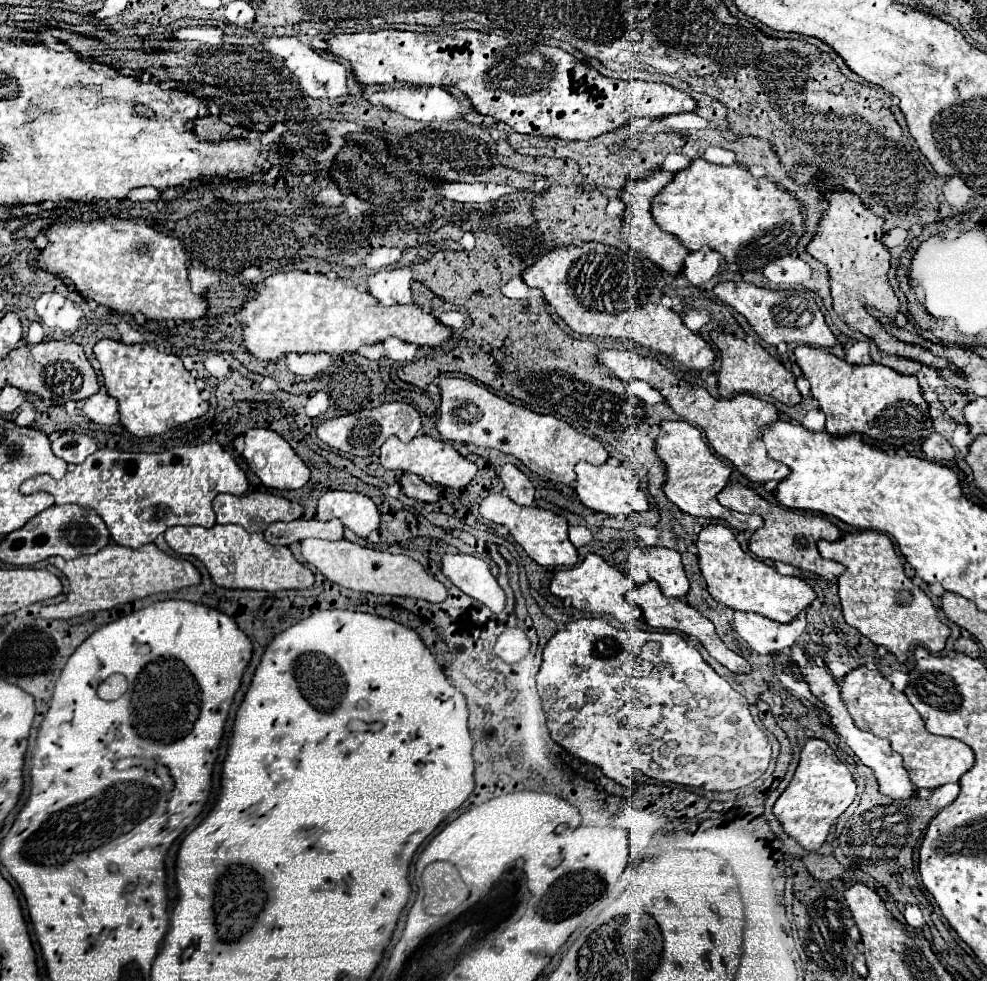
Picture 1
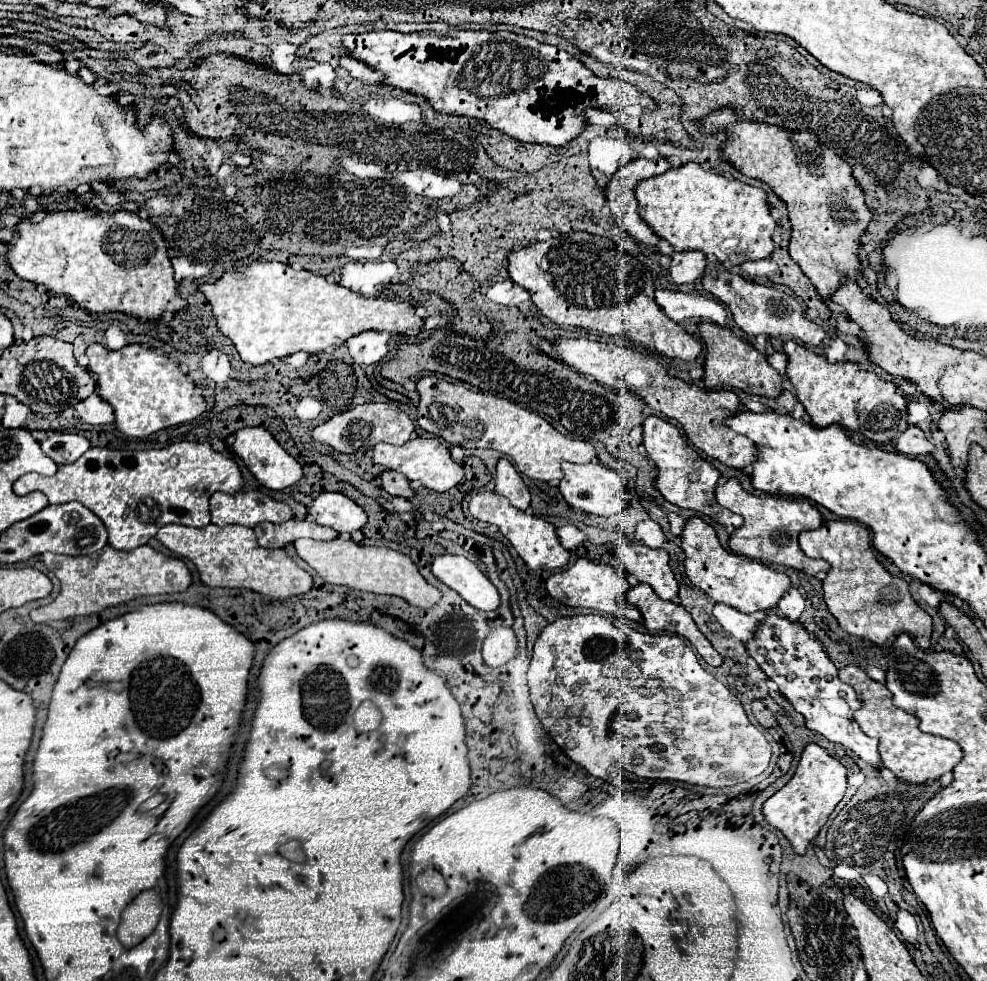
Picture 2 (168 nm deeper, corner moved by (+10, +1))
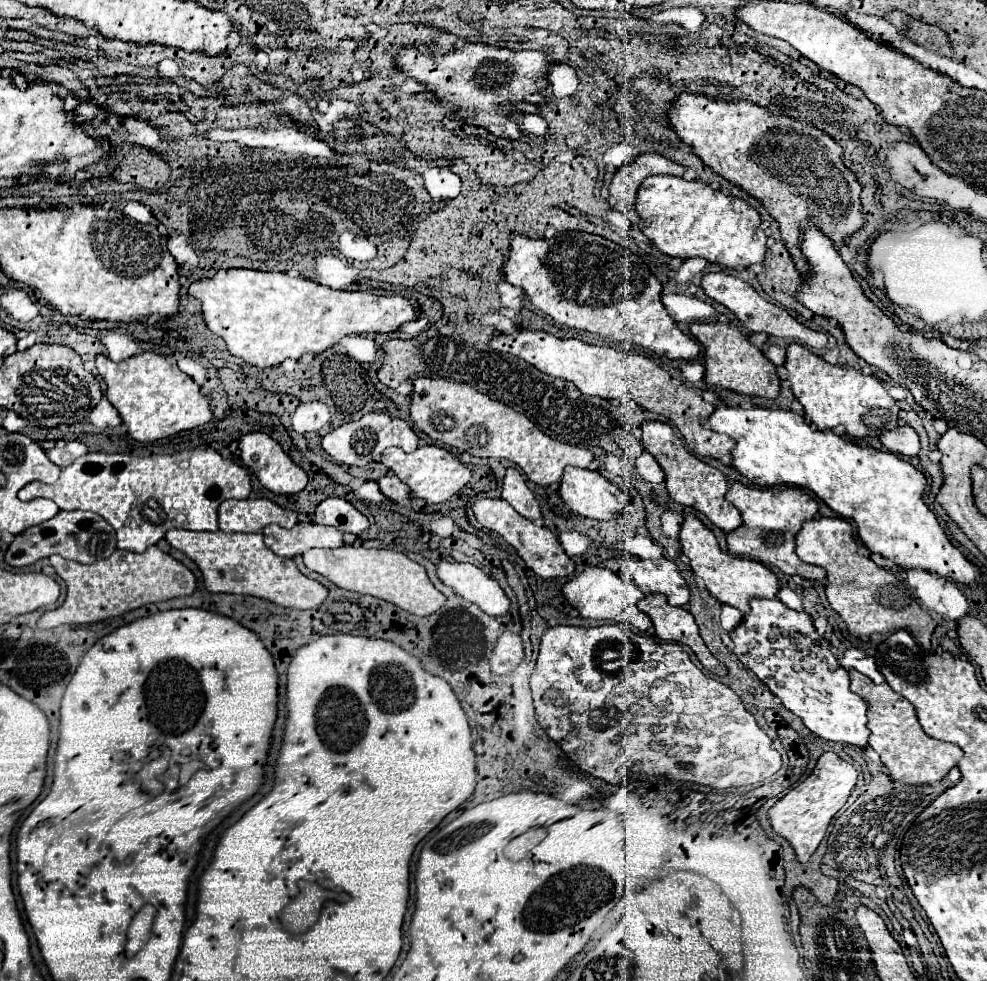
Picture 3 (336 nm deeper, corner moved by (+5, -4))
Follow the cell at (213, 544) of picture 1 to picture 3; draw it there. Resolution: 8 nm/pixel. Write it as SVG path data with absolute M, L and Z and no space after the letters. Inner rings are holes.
M169 530L165 540L185 552L203 572L205 588L209 592L223 592L223 594L243 594L243 596L257 596L265 598L277 606L283 608L317 608L329 594L329 590L303 576L293 560L281 558L275 552L271 552L261 532L259 534L225 534L221 530L217 532L191 532L191 530Z

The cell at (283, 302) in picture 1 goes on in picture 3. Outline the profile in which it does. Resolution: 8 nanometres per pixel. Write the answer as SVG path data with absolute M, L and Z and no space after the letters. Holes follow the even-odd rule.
M219 270L213 278L193 282L189 294L201 302L205 326L225 340L227 350L257 368L277 366L285 358L297 360L305 352L319 354L347 334L395 332L401 324L417 318L403 296L331 290L283 272Z

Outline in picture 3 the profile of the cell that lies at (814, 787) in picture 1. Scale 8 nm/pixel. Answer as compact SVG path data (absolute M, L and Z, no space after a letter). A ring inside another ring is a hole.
M825 752L817 760L817 766L811 772L811 776L771 806L769 810L771 828L775 834L789 840L799 862L809 862L811 854L817 850L819 842L823 840L831 818L847 802L855 782L857 782L857 770L849 762L841 760L835 752Z

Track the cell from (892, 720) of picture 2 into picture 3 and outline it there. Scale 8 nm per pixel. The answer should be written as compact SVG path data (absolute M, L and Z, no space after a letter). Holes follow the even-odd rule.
M849 670L851 690L857 692L867 704L867 728L869 728L869 746L877 750L881 762L887 766L891 780L905 785L932 784L947 776L947 772L963 756L961 748L949 742L939 742L927 736L917 720L917 712L909 700L891 690L885 682L873 684L867 676L857 670Z

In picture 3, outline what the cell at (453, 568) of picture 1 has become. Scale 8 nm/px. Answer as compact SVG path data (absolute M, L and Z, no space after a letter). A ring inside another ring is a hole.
M441 562L437 566L437 576L445 586L453 588L455 594L477 604L489 616L501 616L509 610L511 602L501 586L475 564Z

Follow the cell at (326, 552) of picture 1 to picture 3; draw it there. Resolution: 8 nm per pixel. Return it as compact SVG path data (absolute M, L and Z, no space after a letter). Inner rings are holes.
M341 546L335 550L323 550L323 548L311 548L303 554L305 566L327 580L331 580L335 586L353 590L359 594L369 594L381 600L387 600L395 604L397 608L415 614L415 616L427 616L437 612L445 604L445 596L431 584L425 568L411 558L407 558L403 552L395 550L367 550L363 546Z

